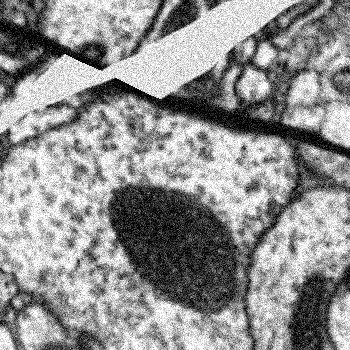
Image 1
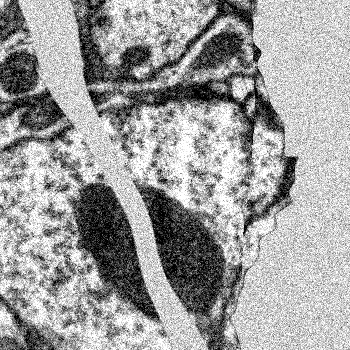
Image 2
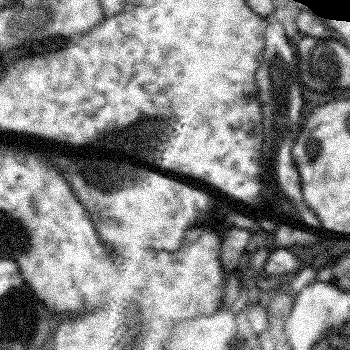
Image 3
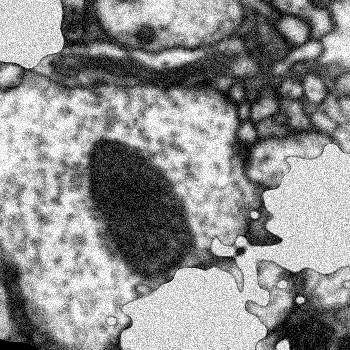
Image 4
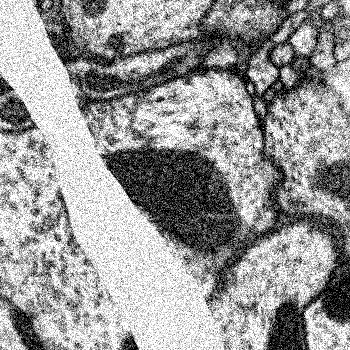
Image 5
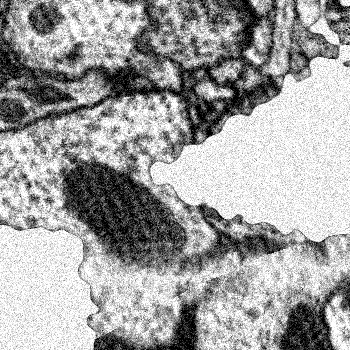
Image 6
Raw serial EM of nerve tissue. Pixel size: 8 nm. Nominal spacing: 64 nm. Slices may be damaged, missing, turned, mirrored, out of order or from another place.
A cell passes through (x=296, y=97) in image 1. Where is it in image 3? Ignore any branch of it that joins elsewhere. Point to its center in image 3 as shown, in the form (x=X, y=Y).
(x=257, y=316)

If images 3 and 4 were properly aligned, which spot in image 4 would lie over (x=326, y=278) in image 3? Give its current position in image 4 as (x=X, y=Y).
(x=312, y=37)

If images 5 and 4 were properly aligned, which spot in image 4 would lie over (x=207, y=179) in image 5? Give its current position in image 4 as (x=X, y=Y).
(x=167, y=194)

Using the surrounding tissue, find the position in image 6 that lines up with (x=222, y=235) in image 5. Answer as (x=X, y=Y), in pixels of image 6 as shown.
(x=167, y=259)

